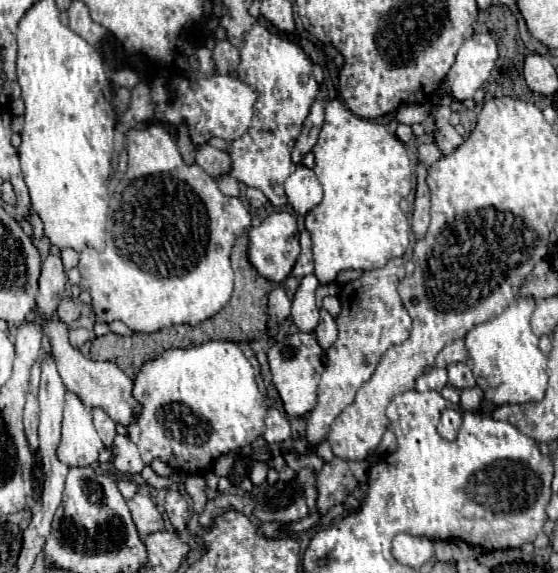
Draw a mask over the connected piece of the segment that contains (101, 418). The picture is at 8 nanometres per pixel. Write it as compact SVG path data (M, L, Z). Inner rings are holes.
M93 407L91 413L93 413L93 423L95 423L95 429L97 429L101 441L109 447L111 441L113 441L113 437L117 435L113 419L109 419L109 415L103 409L99 409L99 407Z

